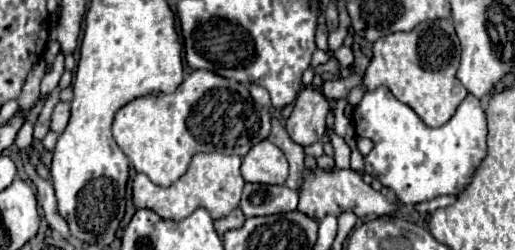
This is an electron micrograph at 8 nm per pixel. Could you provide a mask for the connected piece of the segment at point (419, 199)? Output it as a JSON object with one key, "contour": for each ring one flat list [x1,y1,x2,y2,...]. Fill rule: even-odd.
{"contour":[[378,87,356,105,352,125,360,137,374,141,372,151,364,157,366,171,370,173,372,167,380,183,392,189,404,205,424,203,440,195,460,195,486,157,486,115,472,95,458,105,446,125,434,129,424,125,406,103,390,95,388,87],[380,95,386,95,386,101,380,101]]}

